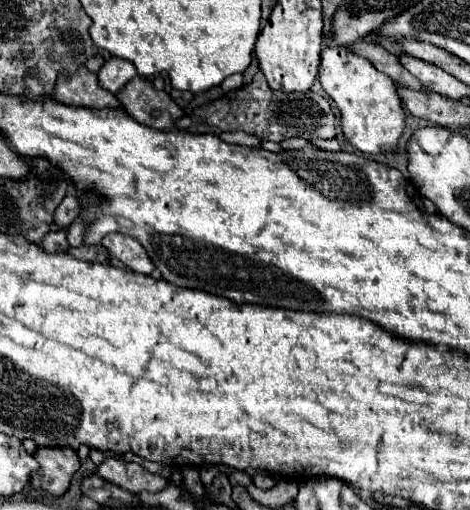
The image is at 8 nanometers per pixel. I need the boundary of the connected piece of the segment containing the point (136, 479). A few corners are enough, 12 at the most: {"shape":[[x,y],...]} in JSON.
{"shape":[[105,459],[99,475],[131,493],[169,485],[137,463]]}

